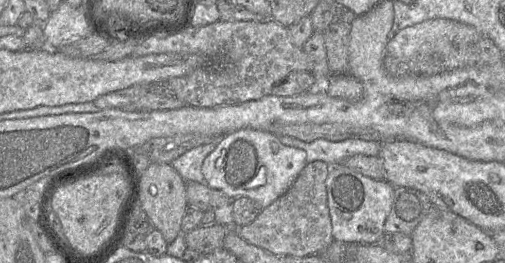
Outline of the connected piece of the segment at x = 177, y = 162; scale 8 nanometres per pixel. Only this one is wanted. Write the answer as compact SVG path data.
M222 138L213 140L213 143L198 146L175 159L171 166L186 182L205 183L201 168L205 158L214 151Z

